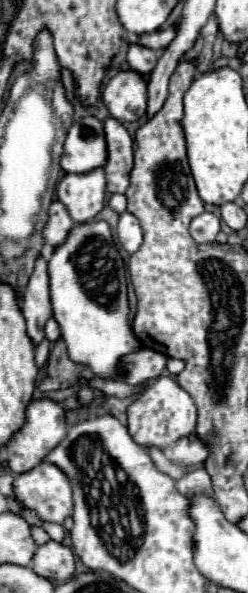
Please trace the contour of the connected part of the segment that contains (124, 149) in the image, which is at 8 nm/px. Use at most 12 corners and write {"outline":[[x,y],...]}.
{"outline":[[111,116],[105,120],[107,190],[123,194],[133,170],[133,138]]}

